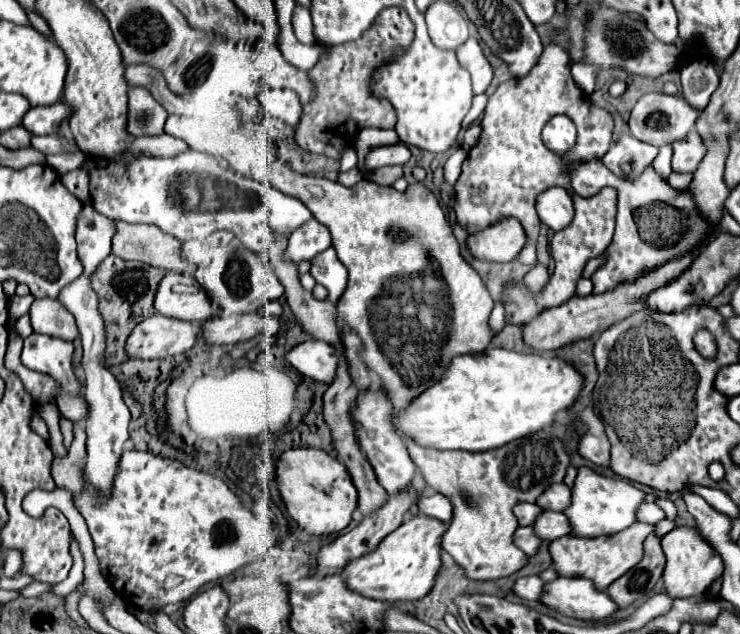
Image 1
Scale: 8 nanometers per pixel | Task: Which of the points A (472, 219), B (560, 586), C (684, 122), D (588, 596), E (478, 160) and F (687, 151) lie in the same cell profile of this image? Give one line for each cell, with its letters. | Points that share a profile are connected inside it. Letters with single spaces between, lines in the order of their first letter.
A E
B D
C
F

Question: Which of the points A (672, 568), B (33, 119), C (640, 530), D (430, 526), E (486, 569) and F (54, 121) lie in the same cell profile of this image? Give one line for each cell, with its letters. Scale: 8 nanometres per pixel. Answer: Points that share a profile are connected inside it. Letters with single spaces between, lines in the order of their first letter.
A
B F
C
D
E

